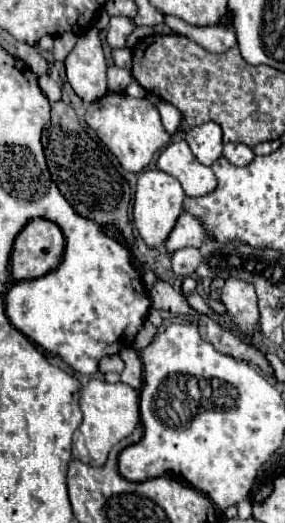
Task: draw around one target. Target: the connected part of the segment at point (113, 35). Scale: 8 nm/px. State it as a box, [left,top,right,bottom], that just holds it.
[107,17,135,49]

